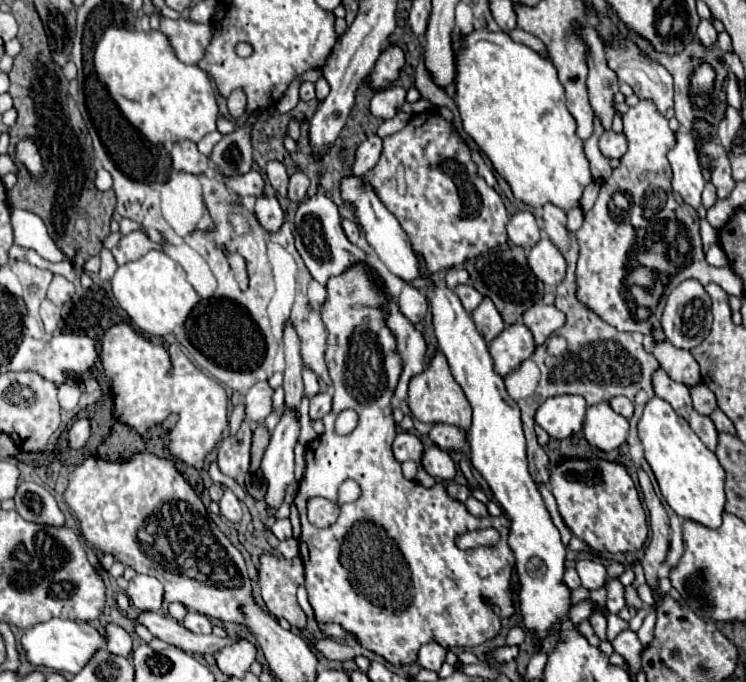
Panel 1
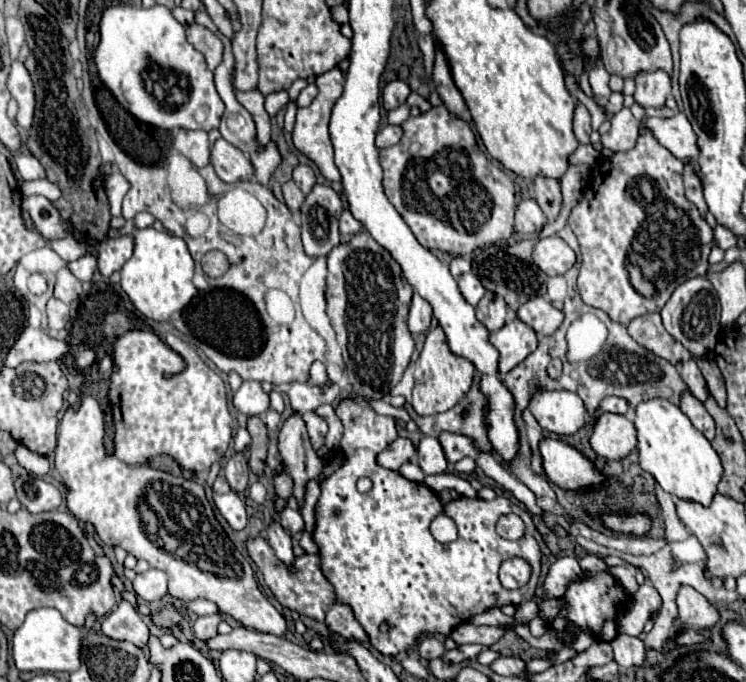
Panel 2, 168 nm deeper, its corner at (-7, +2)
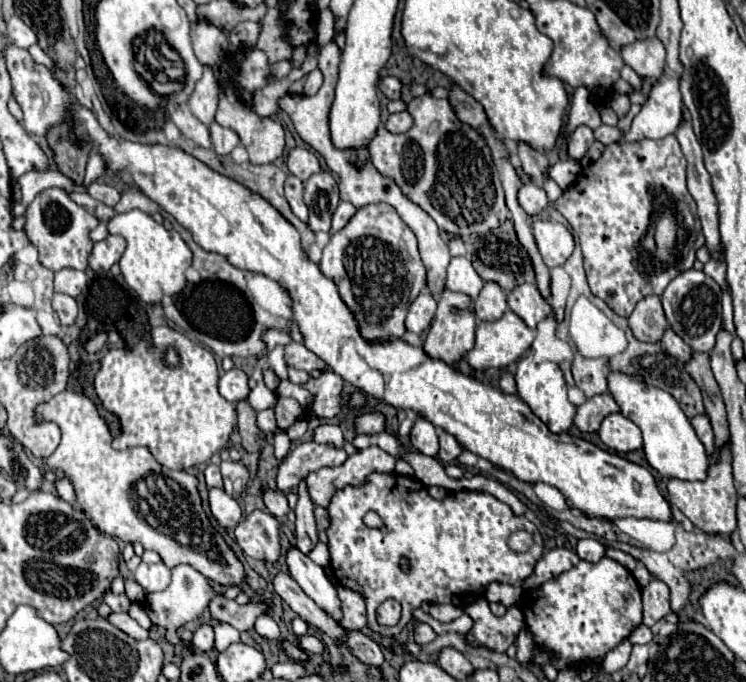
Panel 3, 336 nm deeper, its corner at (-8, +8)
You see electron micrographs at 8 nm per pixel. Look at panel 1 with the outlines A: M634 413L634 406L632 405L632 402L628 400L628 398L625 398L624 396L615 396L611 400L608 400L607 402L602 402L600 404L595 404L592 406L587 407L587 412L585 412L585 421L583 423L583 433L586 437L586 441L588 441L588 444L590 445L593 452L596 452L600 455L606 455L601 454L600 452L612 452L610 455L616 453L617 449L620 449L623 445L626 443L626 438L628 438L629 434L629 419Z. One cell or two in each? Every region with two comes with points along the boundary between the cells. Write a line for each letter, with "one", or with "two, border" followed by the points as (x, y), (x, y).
A: two, border (606, 403), (617, 412), (628, 419)

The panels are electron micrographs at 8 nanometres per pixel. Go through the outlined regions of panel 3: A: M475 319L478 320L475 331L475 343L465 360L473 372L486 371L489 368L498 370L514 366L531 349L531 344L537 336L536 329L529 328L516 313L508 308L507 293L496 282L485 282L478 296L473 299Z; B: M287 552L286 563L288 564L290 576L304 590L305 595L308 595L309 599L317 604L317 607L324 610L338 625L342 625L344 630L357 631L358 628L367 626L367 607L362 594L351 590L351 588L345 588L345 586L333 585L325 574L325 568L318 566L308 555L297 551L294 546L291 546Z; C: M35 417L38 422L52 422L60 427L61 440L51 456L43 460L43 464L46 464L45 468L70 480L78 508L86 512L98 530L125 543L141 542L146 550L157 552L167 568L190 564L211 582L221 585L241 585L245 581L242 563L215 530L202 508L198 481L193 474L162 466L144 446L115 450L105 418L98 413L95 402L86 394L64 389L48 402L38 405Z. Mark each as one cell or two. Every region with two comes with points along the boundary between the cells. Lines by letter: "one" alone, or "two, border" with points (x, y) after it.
A: two, border (509, 309), (496, 319), (478, 321)
B: two, border (336, 586), (337, 596), (341, 602), (341, 624)
C: one

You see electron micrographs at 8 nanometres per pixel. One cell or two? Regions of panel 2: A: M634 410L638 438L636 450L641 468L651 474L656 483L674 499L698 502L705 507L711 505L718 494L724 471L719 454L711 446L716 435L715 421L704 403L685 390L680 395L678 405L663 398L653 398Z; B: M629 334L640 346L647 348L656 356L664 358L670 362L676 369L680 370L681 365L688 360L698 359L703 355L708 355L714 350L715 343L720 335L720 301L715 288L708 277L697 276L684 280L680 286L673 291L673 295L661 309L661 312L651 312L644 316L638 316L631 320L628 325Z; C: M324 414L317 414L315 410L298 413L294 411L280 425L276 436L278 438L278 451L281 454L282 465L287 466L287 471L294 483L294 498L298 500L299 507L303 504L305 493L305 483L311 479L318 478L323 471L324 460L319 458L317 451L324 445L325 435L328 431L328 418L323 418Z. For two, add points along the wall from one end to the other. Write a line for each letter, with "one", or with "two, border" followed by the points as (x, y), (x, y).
A: two, border (678, 405), (682, 413), (710, 441)
B: two, border (660, 313), (664, 329), (694, 358)
C: two, border (302, 413), (302, 420), (307, 430), (310, 445), (315, 451)

